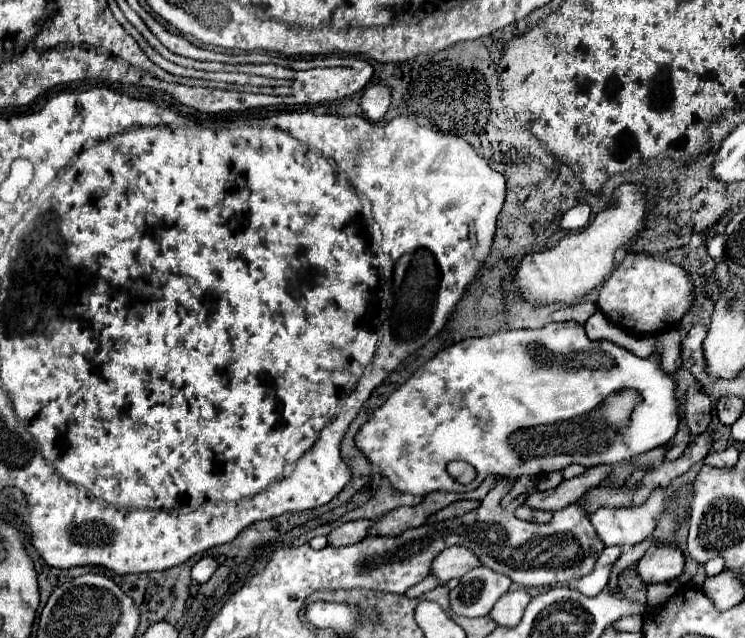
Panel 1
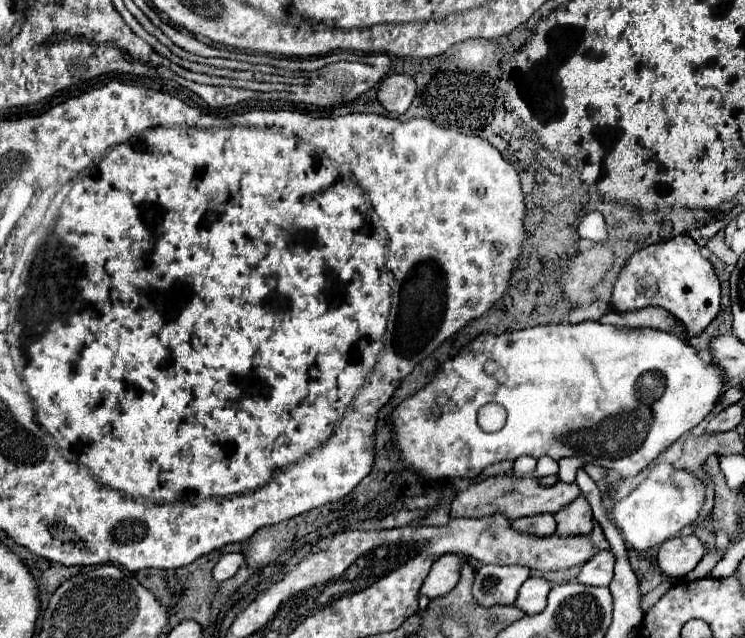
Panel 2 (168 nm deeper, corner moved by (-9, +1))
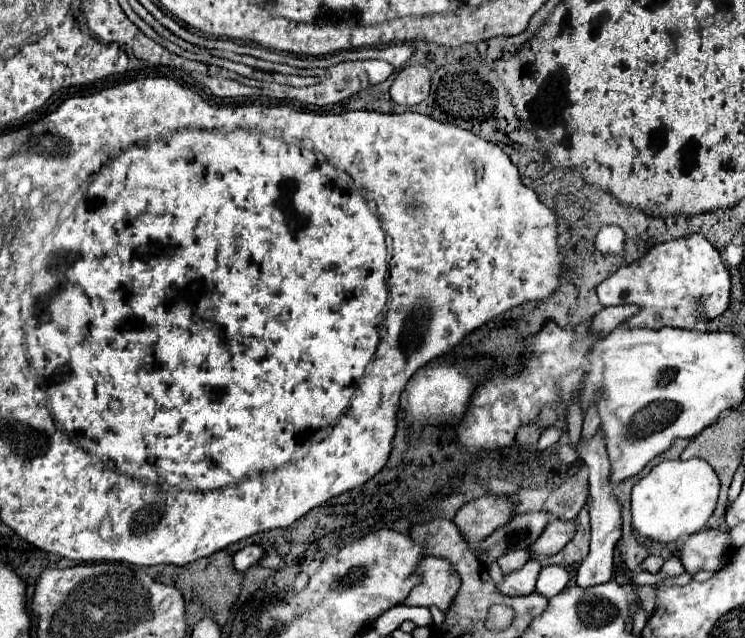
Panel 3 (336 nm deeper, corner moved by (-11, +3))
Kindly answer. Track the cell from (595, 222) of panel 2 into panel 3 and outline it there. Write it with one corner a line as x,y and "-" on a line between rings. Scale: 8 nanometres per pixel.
605,225
595,235
595,247
601,253
611,253
611,255
613,253
621,253
623,251
623,241
625,241
625,235
615,225

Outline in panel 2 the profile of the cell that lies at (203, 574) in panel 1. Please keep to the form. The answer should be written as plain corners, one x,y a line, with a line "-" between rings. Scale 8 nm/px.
229,553
229,555
223,555
223,557
219,559
219,563
215,565
215,569
213,569
213,579
221,583
221,581
233,577
233,575
237,573
237,569
239,569
243,563
245,563
243,553

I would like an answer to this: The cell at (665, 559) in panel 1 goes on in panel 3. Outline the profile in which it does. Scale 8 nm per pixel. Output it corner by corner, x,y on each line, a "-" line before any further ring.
701,529
679,541
677,555
687,573
719,571
729,557
729,535
715,529

